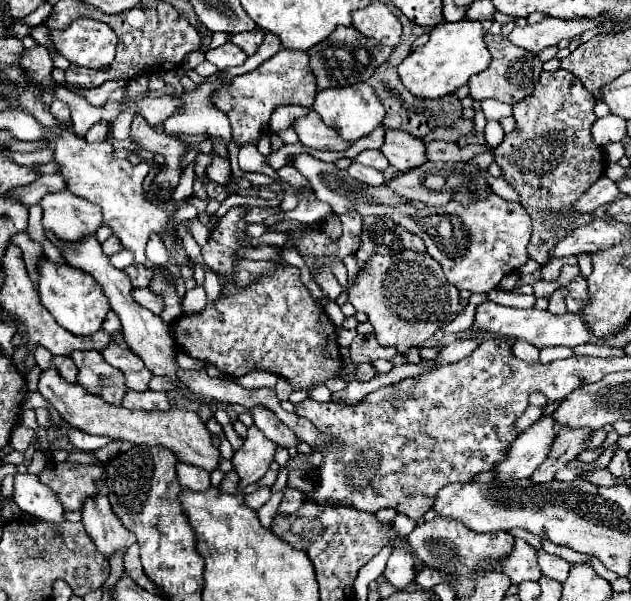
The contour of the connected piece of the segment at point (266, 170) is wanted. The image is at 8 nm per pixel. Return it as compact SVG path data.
M247 143L239 148L238 163L242 171L263 173L275 180L279 180L276 170L267 164L256 146Z

